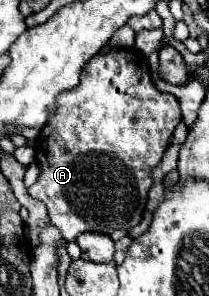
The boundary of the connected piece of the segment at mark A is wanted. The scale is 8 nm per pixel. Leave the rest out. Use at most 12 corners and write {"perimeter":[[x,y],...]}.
{"perimeter":[[135,48],[97,54],[35,140],[67,242],[141,220],[181,118]]}

